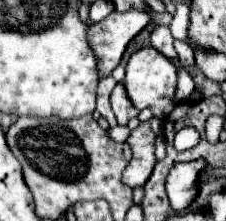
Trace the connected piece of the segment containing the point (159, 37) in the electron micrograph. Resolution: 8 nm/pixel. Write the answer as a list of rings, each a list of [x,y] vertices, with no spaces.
[[[163,25],[155,27],[155,31],[151,33],[151,45],[153,45],[155,49],[159,49],[165,57],[169,57],[169,59],[179,59],[177,53],[175,53],[175,47],[173,47],[173,37],[171,37],[169,27],[163,27]]]

